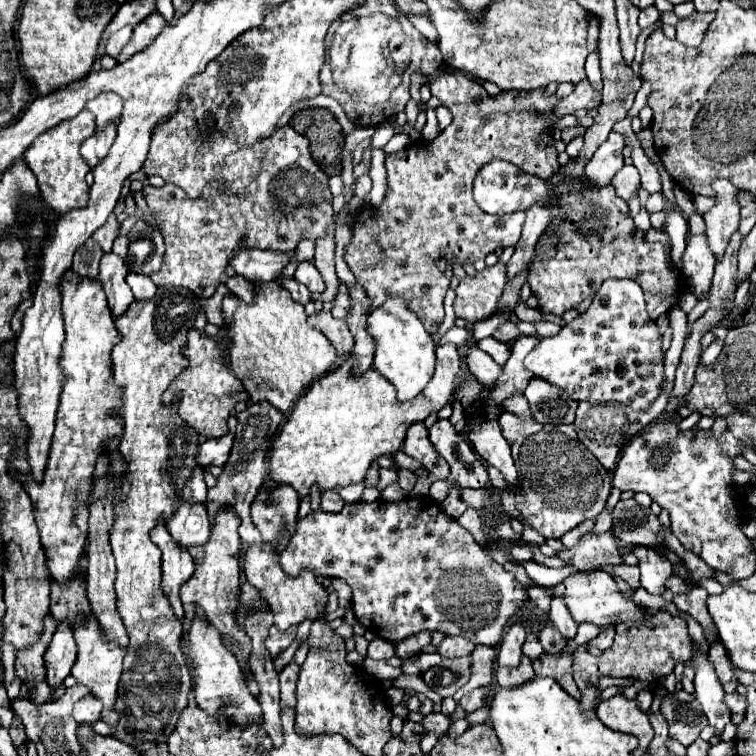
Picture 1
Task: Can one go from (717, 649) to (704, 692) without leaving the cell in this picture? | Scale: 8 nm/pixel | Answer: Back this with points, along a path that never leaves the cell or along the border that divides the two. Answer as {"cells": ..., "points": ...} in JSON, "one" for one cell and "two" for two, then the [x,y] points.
{"cells":"two","points":[[708,656],[712,668],[715,670],[715,673],[717,674],[719,681],[721,681],[723,689],[725,690],[726,694]]}

